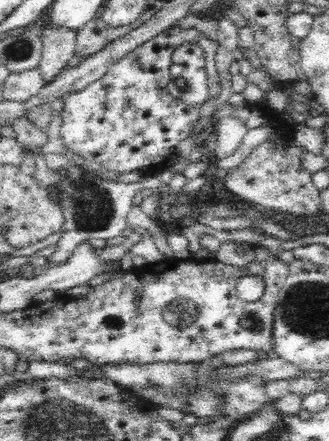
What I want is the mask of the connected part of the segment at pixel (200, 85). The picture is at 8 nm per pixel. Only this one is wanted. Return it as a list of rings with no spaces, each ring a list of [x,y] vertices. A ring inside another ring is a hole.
[[[180,44],[171,58],[171,81],[167,89],[171,95],[180,101],[184,101],[192,106],[200,106],[209,99],[209,88],[205,71],[205,52],[197,44]]]

